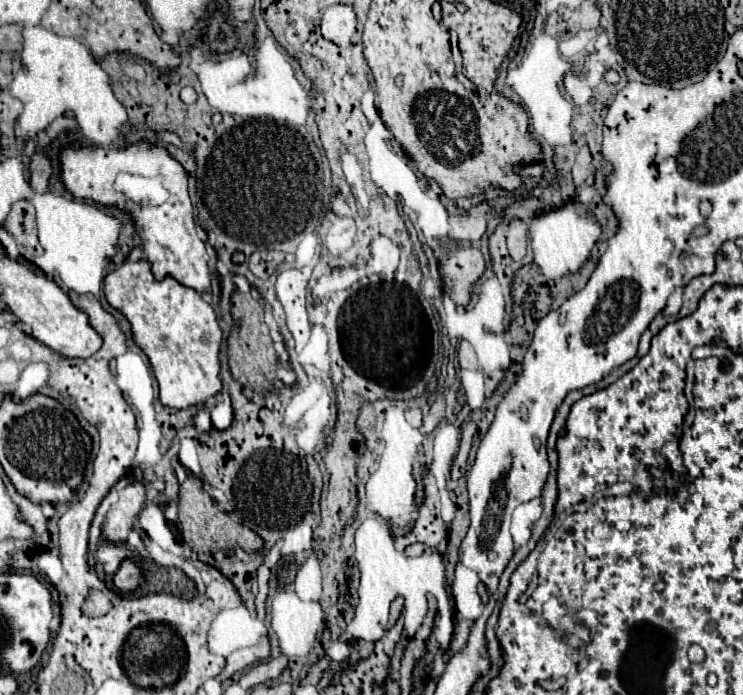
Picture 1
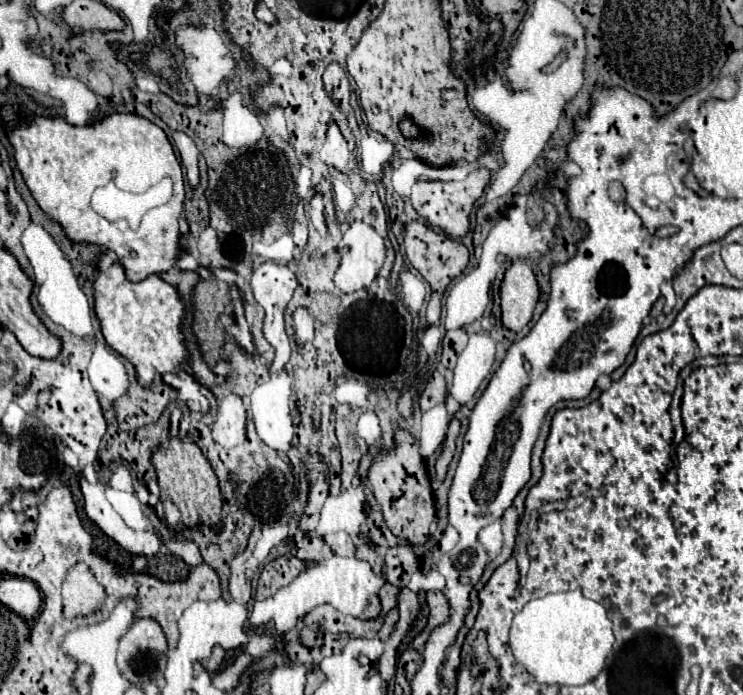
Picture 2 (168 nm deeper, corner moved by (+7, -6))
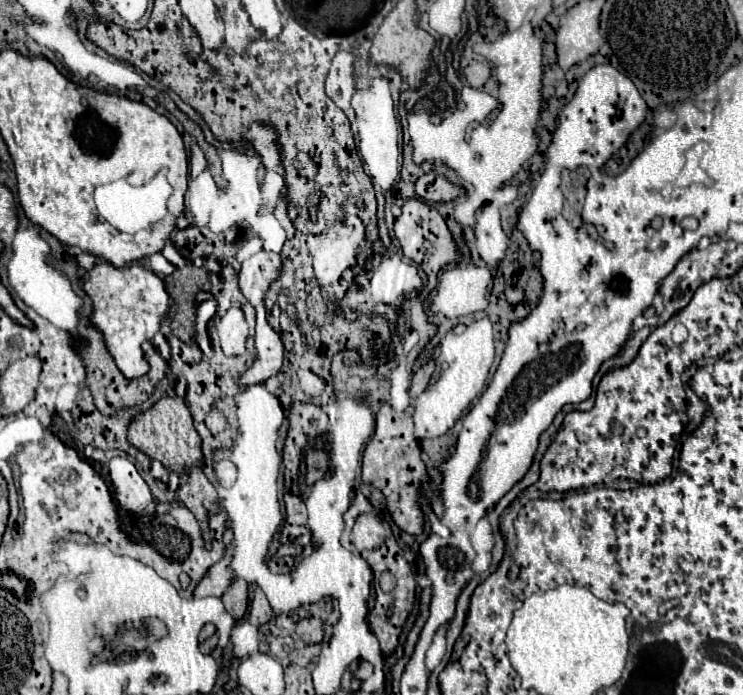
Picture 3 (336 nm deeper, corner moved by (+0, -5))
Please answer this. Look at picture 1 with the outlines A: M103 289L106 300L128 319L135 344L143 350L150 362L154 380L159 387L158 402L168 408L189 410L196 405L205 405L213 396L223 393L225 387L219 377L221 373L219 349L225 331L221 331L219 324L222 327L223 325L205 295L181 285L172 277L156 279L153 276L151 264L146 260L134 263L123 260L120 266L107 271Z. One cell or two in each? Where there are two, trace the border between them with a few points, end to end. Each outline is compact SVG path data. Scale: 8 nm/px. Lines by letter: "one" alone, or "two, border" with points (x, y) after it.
A: one

